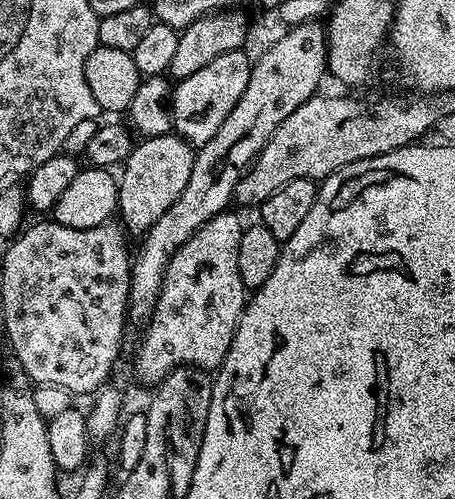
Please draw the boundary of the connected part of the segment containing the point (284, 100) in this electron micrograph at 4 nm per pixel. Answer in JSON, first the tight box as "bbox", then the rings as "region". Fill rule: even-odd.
{"bbox":[128,22,328,325],"region":[[[320,22],[291,25],[270,50],[254,61],[250,82],[246,90],[242,90],[238,106],[234,106],[226,122],[218,126],[218,134],[214,134],[210,142],[199,145],[186,190],[182,190],[174,206],[170,206],[170,210],[166,210],[166,214],[162,214],[162,218],[158,218],[158,222],[154,222],[154,226],[143,233],[144,245],[140,253],[135,253],[128,291],[128,317],[131,323],[143,325],[151,319],[160,300],[162,282],[172,255],[201,226],[210,222],[210,218],[233,203],[235,187],[266,146],[267,140],[298,106],[317,95],[319,88],[316,87],[320,79],[326,76],[327,66],[328,33]]]}

